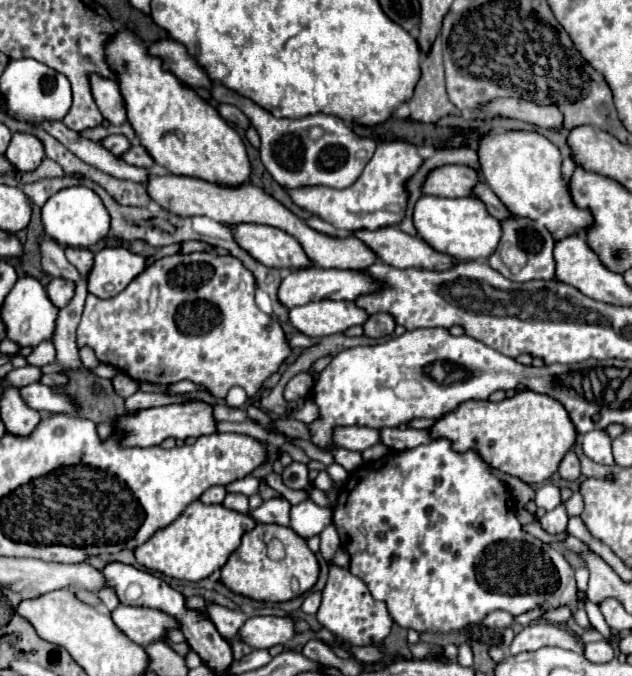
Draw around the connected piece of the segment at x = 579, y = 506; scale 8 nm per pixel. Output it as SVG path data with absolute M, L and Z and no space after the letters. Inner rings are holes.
M574 492L572 498L568 502L564 502L564 504L566 504L566 510L568 510L570 516L580 516L582 510L584 510L584 500L582 500L580 492Z

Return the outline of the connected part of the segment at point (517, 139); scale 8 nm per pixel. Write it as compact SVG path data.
M506 132L506 134L492 134L484 136L478 142L478 156L480 156L480 166L482 166L482 178L486 184L496 192L496 196L504 202L504 206L520 218L532 218L544 222L544 226L552 232L552 238L556 242L576 236L588 230L588 226L594 224L592 214L584 208L576 208L570 192L568 192L568 180L562 178L562 156L560 150L542 134L536 132Z

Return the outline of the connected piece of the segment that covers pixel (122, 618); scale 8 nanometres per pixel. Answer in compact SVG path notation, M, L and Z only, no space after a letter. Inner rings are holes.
M120 604L112 612L112 620L130 640L142 646L148 646L158 640L168 640L168 630L180 628L174 616L168 616L166 612L160 612L156 608L142 606Z

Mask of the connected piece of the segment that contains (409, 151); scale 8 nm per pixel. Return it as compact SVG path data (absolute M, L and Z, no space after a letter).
M382 142L378 144L372 160L366 164L360 178L344 190L334 190L326 186L286 190L294 204L320 216L336 230L358 232L358 230L380 230L386 226L396 226L406 214L408 190L406 182L420 170L424 158L418 154L414 144L406 142Z

